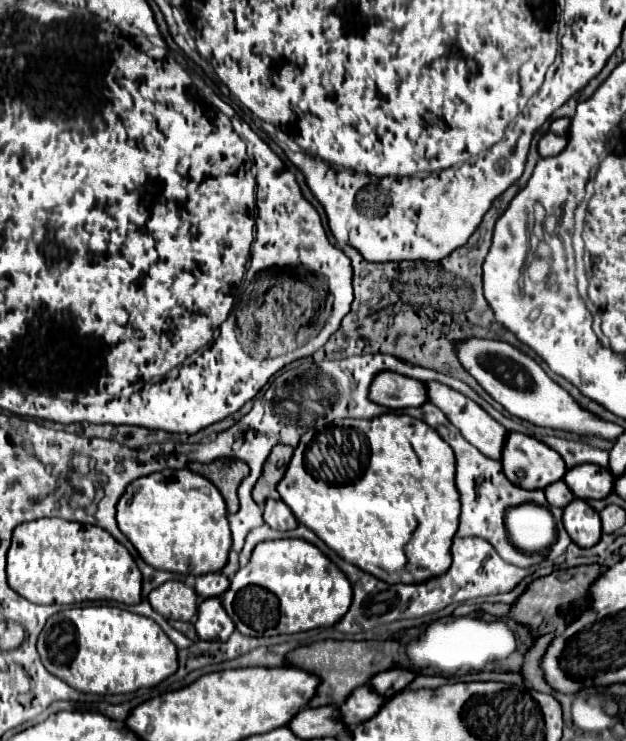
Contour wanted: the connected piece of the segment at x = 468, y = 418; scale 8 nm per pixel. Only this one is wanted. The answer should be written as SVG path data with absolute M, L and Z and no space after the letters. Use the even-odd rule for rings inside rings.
M429 382L427 384L427 394L429 394L429 402L443 410L443 414L463 434L463 438L467 442L471 442L485 456L489 456L493 460L501 460L503 446L505 446L505 440L507 440L507 430L499 422L495 422L479 404L475 404L471 398L467 398L461 392L453 390L453 388L445 386L445 384L439 384L439 382Z

